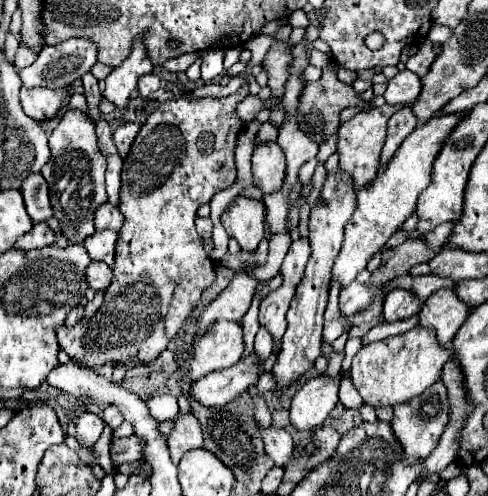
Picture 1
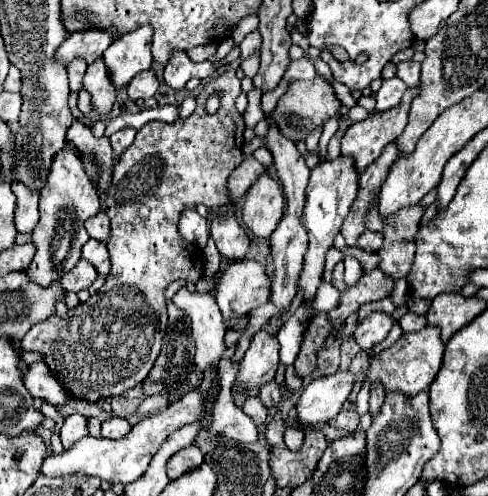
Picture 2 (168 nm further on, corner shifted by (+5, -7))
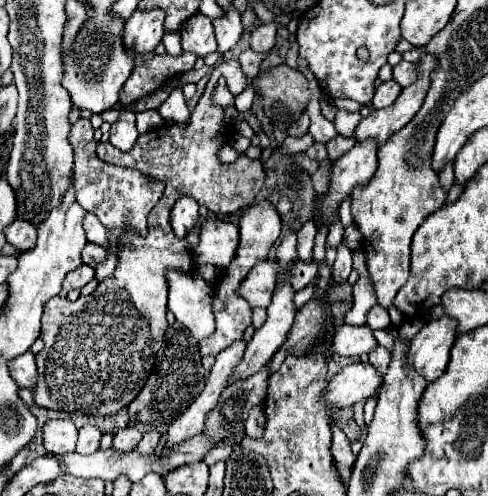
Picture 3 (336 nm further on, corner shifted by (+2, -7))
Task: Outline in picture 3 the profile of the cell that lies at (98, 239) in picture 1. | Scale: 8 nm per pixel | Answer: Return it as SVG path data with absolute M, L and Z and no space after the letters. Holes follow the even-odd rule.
M88 243L82 251L82 263L96 267L98 263L102 263L102 259L106 259L106 249L104 247L94 247L94 243Z

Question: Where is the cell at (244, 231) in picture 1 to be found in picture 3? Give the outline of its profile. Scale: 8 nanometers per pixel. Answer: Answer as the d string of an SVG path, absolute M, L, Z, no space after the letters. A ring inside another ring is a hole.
M208 219L200 231L200 243L194 249L198 265L212 263L226 267L238 249L238 227L220 219Z

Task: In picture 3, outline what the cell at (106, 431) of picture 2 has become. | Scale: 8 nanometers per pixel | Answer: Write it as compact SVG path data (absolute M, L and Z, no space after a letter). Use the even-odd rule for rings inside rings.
M122 427L114 431L114 449L118 451L132 451L138 445L138 439L142 439L142 433L136 427Z

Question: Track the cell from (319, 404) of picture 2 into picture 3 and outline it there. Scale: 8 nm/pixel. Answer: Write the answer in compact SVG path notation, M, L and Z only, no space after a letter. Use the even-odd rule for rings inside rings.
M352 363L346 365L338 375L334 375L328 381L328 387L324 391L324 401L328 409L344 409L352 407L358 401L368 399L378 385L382 383L382 377L374 371L370 363Z

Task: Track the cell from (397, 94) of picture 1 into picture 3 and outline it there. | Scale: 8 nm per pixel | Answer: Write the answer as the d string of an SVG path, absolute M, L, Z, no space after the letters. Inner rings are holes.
M386 81L386 83L382 83L382 85L376 89L374 99L372 99L372 105L374 105L376 109L390 107L390 105L398 99L400 91L402 91L402 87L400 87L396 81Z

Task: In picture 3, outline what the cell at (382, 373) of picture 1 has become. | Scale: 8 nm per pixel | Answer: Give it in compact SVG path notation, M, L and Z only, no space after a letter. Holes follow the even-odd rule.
M440 317L424 325L408 345L408 365L418 371L428 383L438 379L450 359L450 349L456 337L456 321Z

